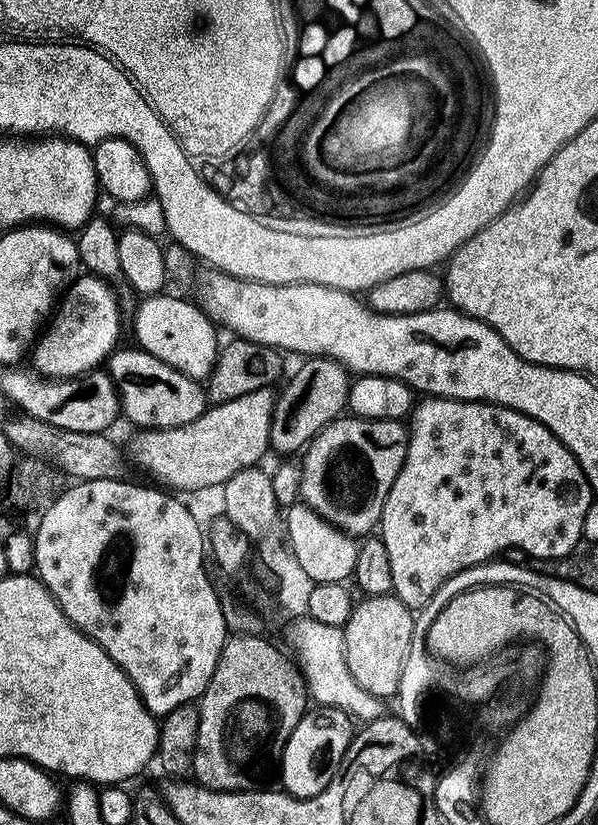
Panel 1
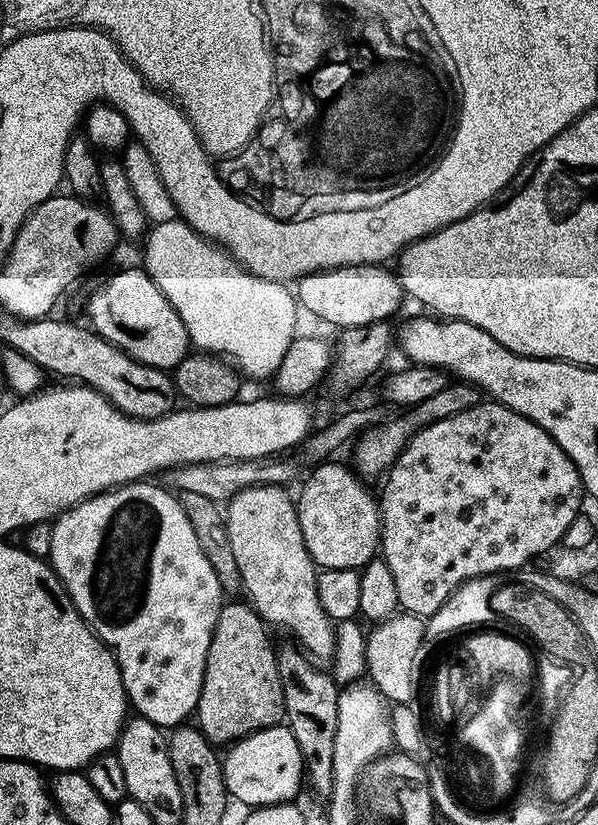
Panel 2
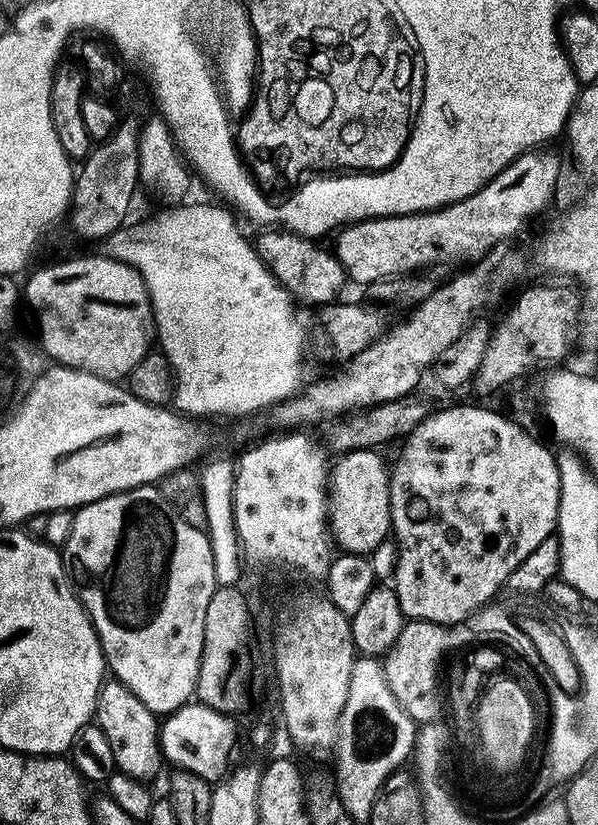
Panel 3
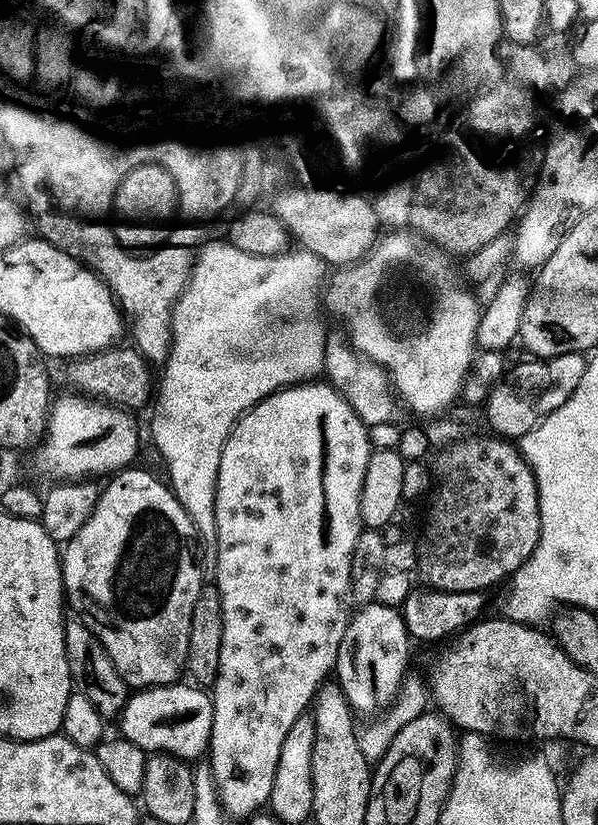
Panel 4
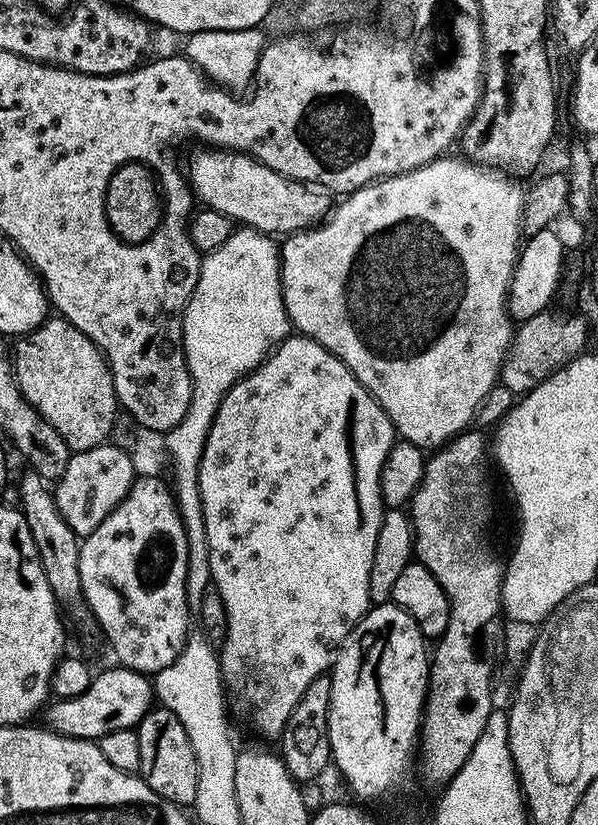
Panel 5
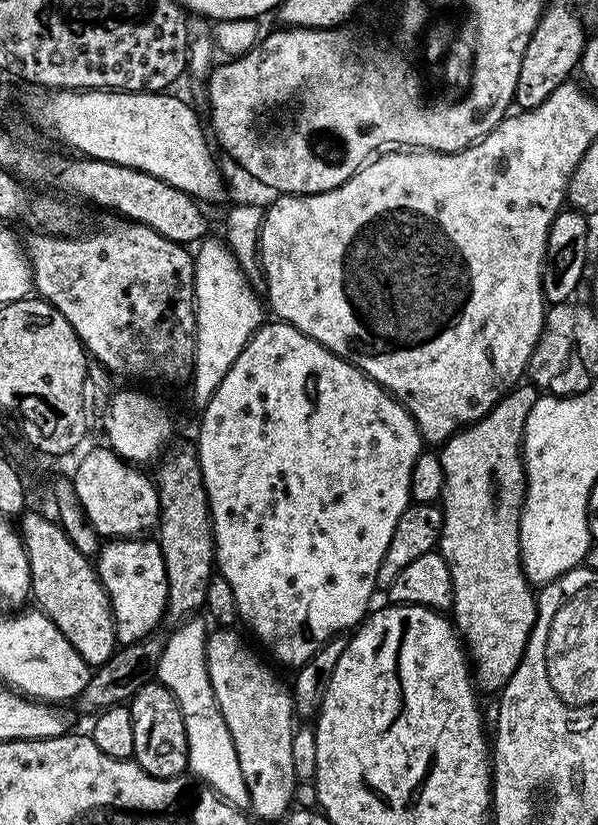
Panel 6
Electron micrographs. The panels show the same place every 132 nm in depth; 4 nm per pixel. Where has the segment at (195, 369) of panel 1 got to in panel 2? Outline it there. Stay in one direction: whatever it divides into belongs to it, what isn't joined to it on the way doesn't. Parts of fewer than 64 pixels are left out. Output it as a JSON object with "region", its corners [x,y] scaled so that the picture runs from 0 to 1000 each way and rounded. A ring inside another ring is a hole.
{"region":[[[239,324],[207,325],[191,331],[149,361],[147,388],[154,401],[172,412],[253,446],[293,448],[318,429],[314,401],[298,376],[291,376],[278,356],[271,356]]]}

